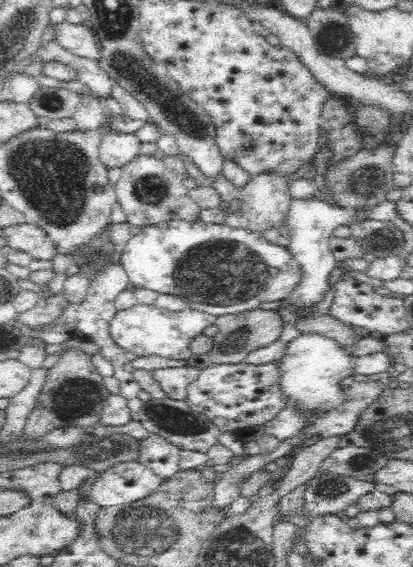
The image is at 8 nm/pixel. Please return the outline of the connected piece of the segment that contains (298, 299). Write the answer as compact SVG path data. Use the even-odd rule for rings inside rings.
M318 198L309 200L295 200L289 205L286 216L286 223L290 228L289 253L299 265L301 269L301 280L299 284L287 294L285 301L294 307L297 321L301 319L310 319L318 317L319 312L316 307L325 299L325 295L329 292L331 286L329 277L333 274L333 270L337 266L337 258L331 253L328 246L328 240L333 234L333 230L337 226L349 226L366 220L376 220L379 222L393 221L395 218L395 201L387 201L386 199L373 208L341 208L332 201L326 202Z

